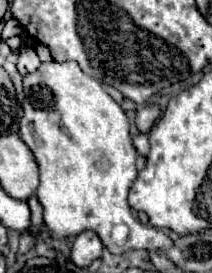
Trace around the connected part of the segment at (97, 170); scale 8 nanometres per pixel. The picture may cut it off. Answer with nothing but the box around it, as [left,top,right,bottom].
[19,62,173,254]

